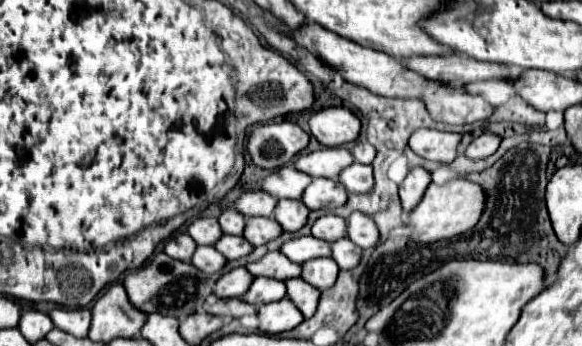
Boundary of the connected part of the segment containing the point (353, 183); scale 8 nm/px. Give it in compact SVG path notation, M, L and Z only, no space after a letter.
M353 162L339 174L339 182L347 188L347 192L369 192L373 188L371 166Z

